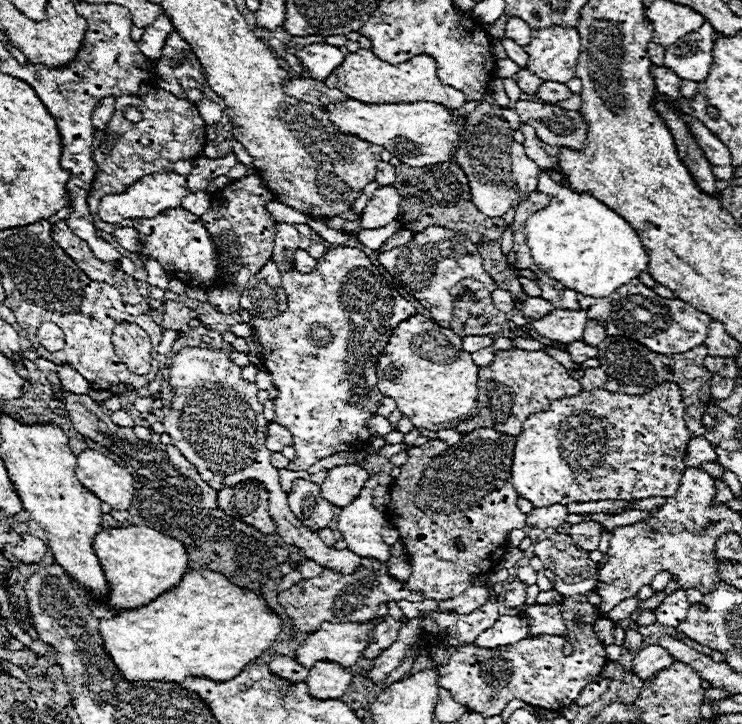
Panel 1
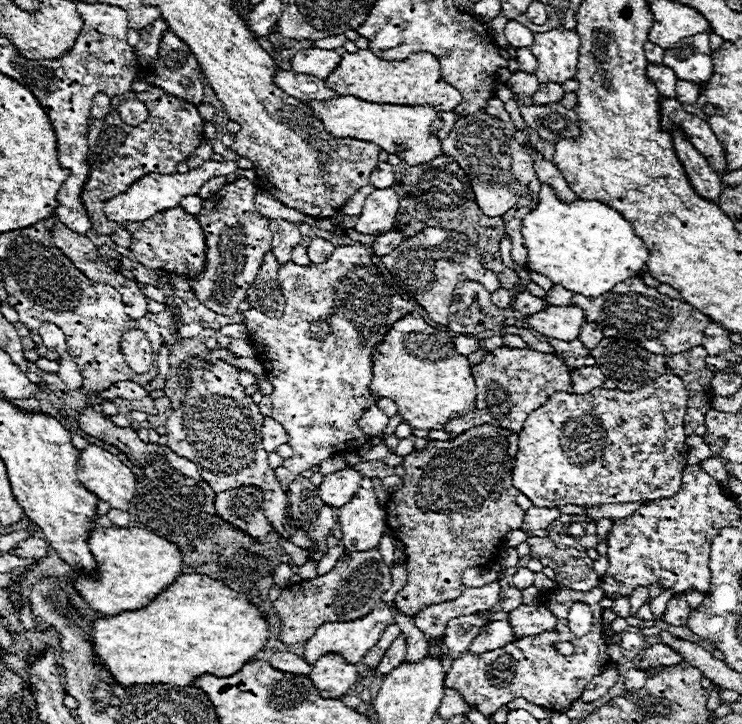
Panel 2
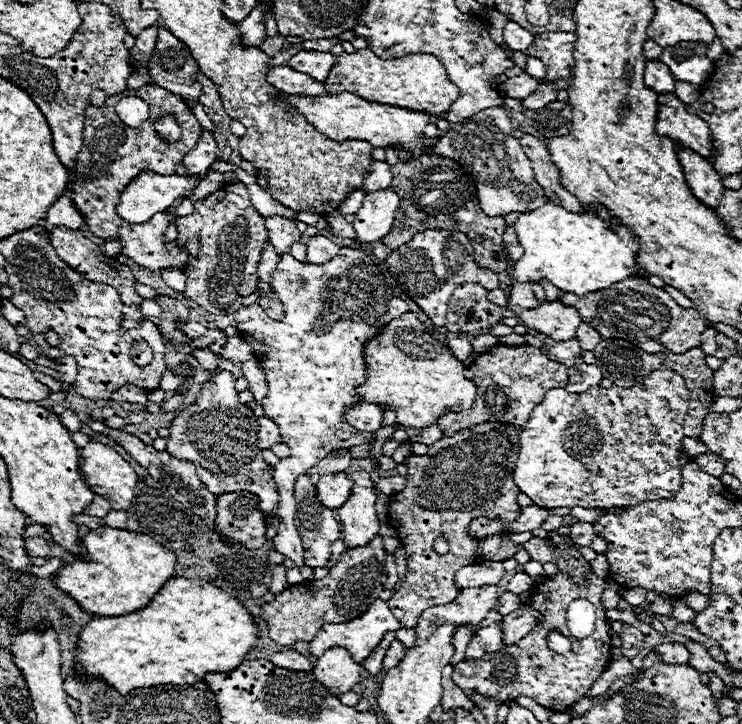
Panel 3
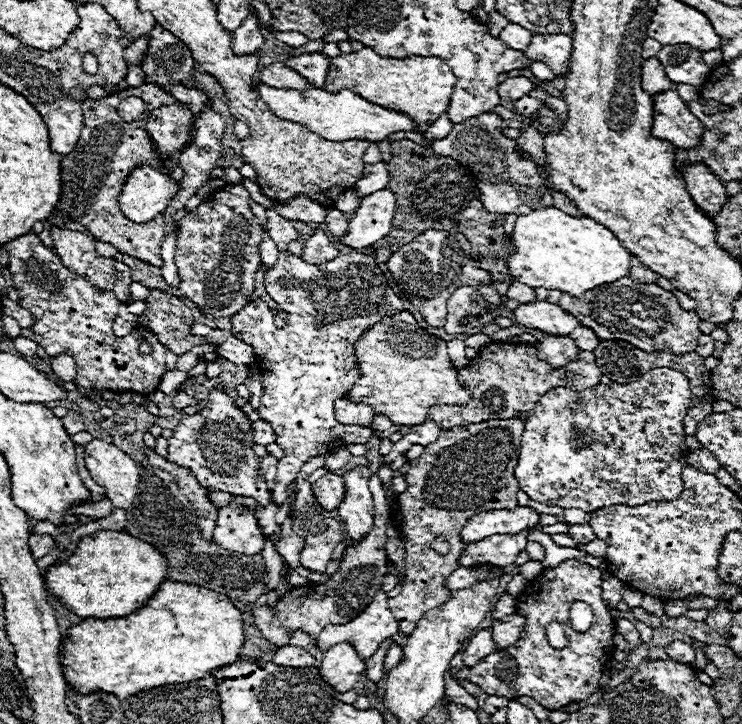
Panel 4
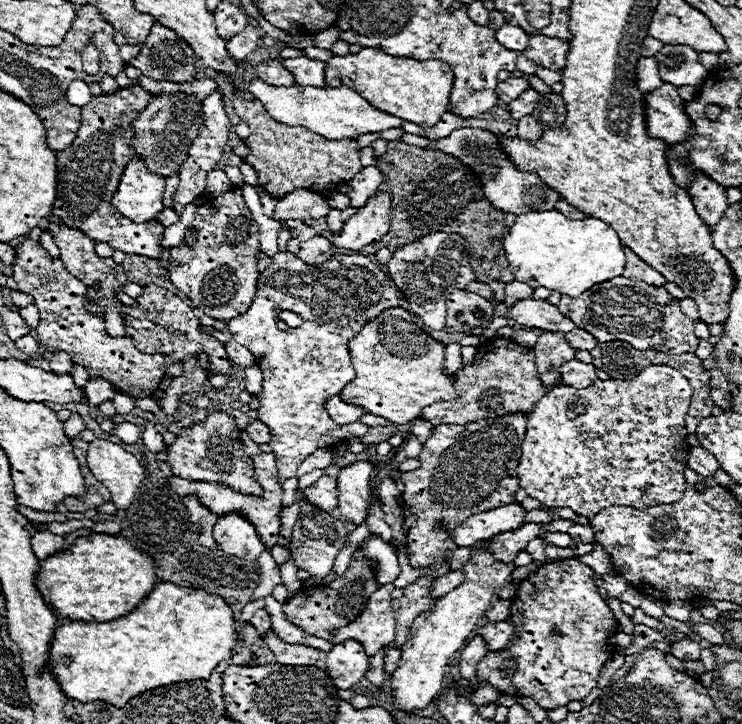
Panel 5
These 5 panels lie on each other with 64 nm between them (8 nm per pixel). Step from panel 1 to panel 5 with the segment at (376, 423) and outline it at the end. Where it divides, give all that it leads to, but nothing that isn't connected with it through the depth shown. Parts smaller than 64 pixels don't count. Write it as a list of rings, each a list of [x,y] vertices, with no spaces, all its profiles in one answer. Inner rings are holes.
[[[332,396],[326,400],[326,412],[330,414],[330,418],[336,424],[350,424],[350,422],[358,422],[360,416],[364,414],[364,410],[360,406],[350,406],[346,402],[342,402],[338,396]]]

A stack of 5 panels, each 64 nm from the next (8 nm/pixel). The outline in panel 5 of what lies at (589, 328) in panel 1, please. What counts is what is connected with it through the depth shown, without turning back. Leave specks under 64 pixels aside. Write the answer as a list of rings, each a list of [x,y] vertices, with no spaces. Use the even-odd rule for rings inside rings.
[[[574,328],[574,330],[566,332],[564,336],[566,336],[566,340],[570,342],[570,346],[574,346],[576,350],[592,350],[592,348],[596,346],[594,336],[588,334],[588,332],[582,330],[582,328]]]

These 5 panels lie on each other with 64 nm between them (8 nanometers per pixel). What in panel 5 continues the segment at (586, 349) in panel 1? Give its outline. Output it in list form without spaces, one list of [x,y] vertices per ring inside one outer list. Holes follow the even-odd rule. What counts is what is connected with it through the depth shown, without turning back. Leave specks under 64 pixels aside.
[[[544,332],[538,338],[538,342],[532,346],[532,352],[536,356],[538,376],[548,390],[556,388],[554,384],[560,378],[558,366],[562,366],[562,362],[568,362],[576,356],[576,350],[568,346],[562,332]]]

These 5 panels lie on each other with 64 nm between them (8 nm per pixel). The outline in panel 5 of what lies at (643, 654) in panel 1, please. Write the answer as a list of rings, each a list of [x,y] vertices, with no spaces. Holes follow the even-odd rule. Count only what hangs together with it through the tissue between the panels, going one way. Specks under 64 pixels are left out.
[[[680,640],[680,642],[674,642],[672,644],[672,650],[670,650],[676,658],[680,660],[698,660],[700,658],[700,644],[698,642],[692,642],[692,640]]]

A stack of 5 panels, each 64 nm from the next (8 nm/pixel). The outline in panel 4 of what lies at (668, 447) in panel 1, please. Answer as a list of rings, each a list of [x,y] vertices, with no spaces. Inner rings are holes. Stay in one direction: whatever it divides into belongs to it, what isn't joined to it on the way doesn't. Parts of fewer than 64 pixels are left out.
[[[652,368],[648,370],[640,380],[630,382],[630,384],[618,384],[612,382],[608,386],[604,384],[596,384],[588,390],[582,392],[574,392],[566,386],[558,386],[548,390],[540,402],[536,404],[536,408],[532,410],[530,418],[526,420],[526,430],[522,436],[522,446],[520,446],[520,458],[518,458],[518,466],[516,466],[516,478],[520,488],[536,502],[544,502],[548,506],[560,506],[560,508],[580,508],[586,514],[592,514],[598,508],[604,506],[612,506],[612,504],[628,504],[628,506],[638,506],[638,504],[646,504],[646,502],[670,502],[680,498],[682,490],[684,490],[684,482],[682,482],[682,470],[686,466],[686,458],[690,454],[690,448],[686,446],[686,432],[684,432],[684,416],[688,412],[690,406],[690,386],[688,380],[672,368]]]

